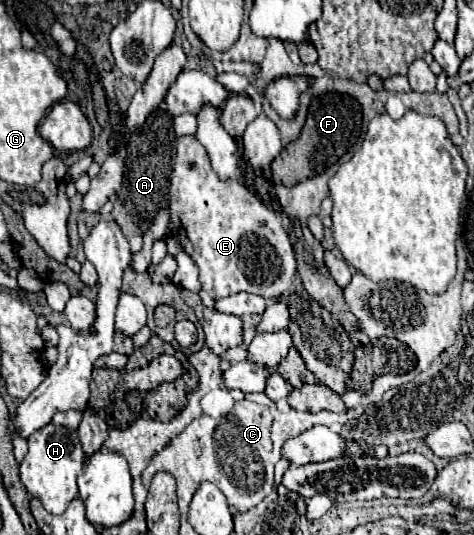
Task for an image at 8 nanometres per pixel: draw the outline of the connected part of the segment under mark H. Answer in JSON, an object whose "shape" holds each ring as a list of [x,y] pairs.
{"shape":[[[50,422],[28,438],[28,454],[20,464],[20,478],[30,496],[38,498],[50,514],[62,514],[68,504],[78,498],[76,478],[82,472],[84,458],[86,454],[78,440],[78,432]]]}

